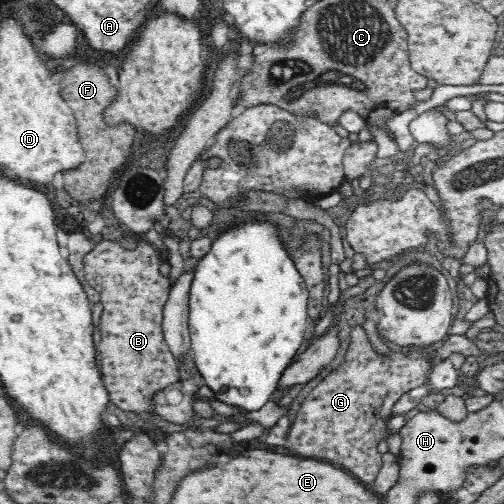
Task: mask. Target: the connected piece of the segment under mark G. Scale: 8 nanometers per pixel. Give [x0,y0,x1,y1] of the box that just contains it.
[288,324,430,484]

